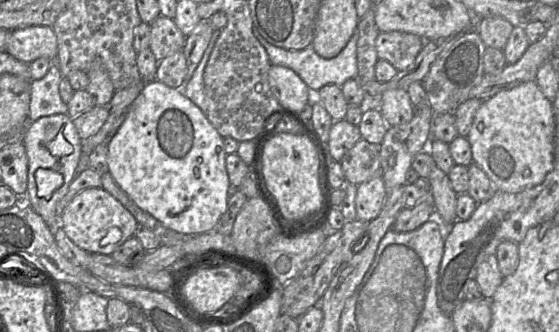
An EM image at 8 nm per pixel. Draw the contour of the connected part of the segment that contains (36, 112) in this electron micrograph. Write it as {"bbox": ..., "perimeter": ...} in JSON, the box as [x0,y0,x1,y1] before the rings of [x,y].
{"bbox":[29,63,68,121],"perimeter":[[[52,63],[47,74],[38,80],[31,81],[31,99],[29,121],[55,114],[67,114],[68,107],[59,93],[62,74],[56,63]]]}

